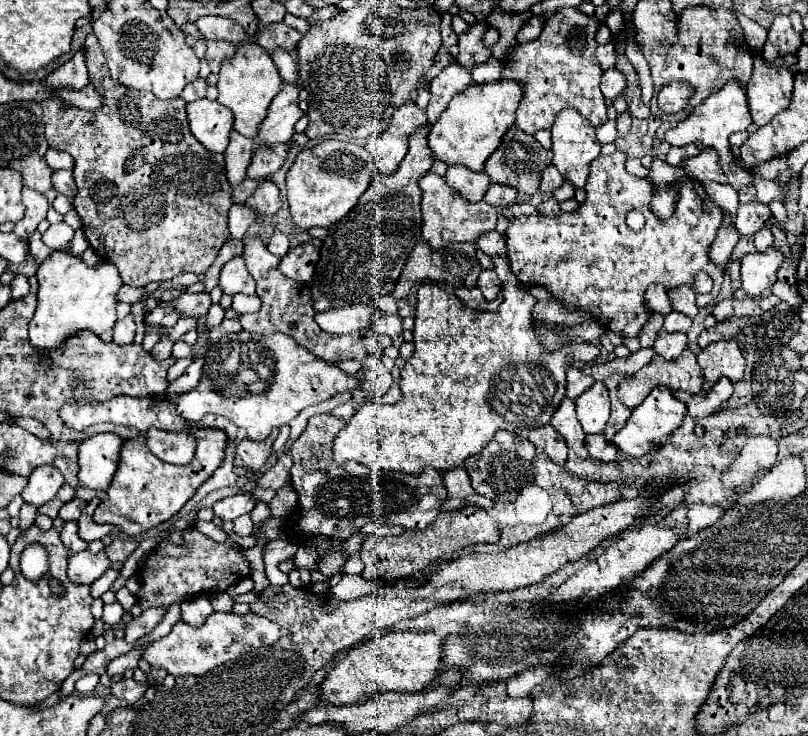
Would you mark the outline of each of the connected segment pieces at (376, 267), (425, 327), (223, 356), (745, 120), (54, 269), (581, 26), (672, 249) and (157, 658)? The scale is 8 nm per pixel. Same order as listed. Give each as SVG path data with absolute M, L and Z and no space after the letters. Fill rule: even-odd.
M430 124L426 128L418 128L414 136L410 136L410 148L406 158L400 162L396 172L392 174L378 174L372 178L370 188L360 196L358 204L336 224L330 226L330 234L322 244L320 260L316 264L314 280L312 280L312 296L314 296L314 308L316 312L324 312L328 308L342 308L354 302L370 302L378 300L380 296L386 296L392 292L394 282L398 280L408 254L420 240L420 198L422 192L418 188L418 180L422 174L430 172L434 164L434 156L430 156L428 146L428 132Z
M506 280L504 302L496 312L472 310L440 286L432 282L422 284L416 304L414 354L400 372L400 390L404 396L396 404L368 402L358 408L334 440L334 460L338 464L356 460L372 470L400 470L406 474L418 474L424 466L448 472L460 466L468 456L478 454L496 430L526 432L546 426L566 396L566 370L572 360L592 360L600 354L600 348L584 340L572 340L560 350L546 352L536 336L536 320L532 318L534 304L536 298L514 286L514 280Z
M246 330L226 334L210 344L204 364L200 384L180 396L178 414L192 422L200 422L208 412L226 416L238 428L244 428L250 440L266 440L272 428L288 424L302 408L360 384L356 376L342 372L336 364L310 356L306 348L294 344L282 332L274 336L254 336L254 332Z
M728 80L724 84L724 88L720 88L718 92L710 94L708 98L702 100L700 106L696 106L692 110L692 114L680 122L678 126L670 128L664 136L666 142L670 142L672 146L684 146L684 144L696 144L698 148L704 148L704 146L712 146L718 150L720 154L720 160L722 160L722 170L726 172L728 176L728 182L740 190L744 186L750 186L752 184L752 174L738 168L736 162L734 162L734 156L730 154L730 144L728 144L728 136L734 134L734 132L740 132L740 130L746 130L748 126L752 124L752 116L750 116L750 108L748 108L748 100L746 100L746 88L740 80Z
M52 252L52 256L40 264L38 272L38 308L30 320L30 344L38 350L54 350L64 338L74 336L80 330L102 334L114 328L116 322L116 294L122 286L114 264L98 262L96 266L84 264L82 258L68 252Z
M562 8L550 16L542 34L526 44L516 44L506 56L502 78L520 80L524 86L522 104L516 110L516 126L528 134L550 130L554 116L564 108L578 110L592 126L606 122L606 102L600 92L602 68L596 60L596 30L600 22L578 8Z
M616 150L608 158L598 158L594 160L594 164L590 164L590 176L586 182L586 202L576 212L560 212L554 218L542 216L542 214L510 218L510 226L506 230L508 260L518 282L540 284L548 288L570 310L582 308L592 312L594 320L598 320L604 328L624 338L638 336L642 326L652 316L652 312L644 302L644 294L650 284L662 284L666 290L678 288L684 284L692 284L694 276L704 270L714 280L712 292L696 296L696 306L704 308L716 300L722 286L722 276L724 276L724 270L706 258L708 248L722 224L722 210L708 198L702 182L684 180L674 184L674 190L678 194L676 210L668 220L660 220L650 210L654 186L650 184L648 178L638 178L628 174L624 168L626 158L628 156L624 152ZM630 210L638 210L646 218L646 224L640 232L632 232L626 224L626 214Z
M214 612L206 618L202 628L188 626L186 622L176 622L172 632L156 642L152 642L144 650L144 658L150 662L150 666L164 668L170 676L198 676L204 674L228 660L234 660L254 648L274 644L278 640L278 624L270 622L268 618L262 618L254 612L250 614L234 614L234 612Z

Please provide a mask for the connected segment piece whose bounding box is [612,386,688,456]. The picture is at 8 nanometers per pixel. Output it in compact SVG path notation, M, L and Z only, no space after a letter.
M662 386L654 388L646 396L646 400L632 410L632 416L628 418L626 426L616 432L616 436L612 438L612 442L614 442L616 448L620 448L622 452L626 452L628 456L644 456L650 450L654 450L666 436L670 436L672 432L676 432L686 415L688 414L685 404L674 398L674 394L672 394L670 388L662 388Z

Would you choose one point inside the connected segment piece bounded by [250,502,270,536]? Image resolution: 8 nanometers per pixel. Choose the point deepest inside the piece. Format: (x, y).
(261, 511)

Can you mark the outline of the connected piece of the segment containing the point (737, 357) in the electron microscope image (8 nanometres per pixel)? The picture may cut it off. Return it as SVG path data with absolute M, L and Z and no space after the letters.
M734 340L708 344L698 354L698 364L706 378L704 390L710 390L720 376L730 378L732 382L738 382L744 378L744 356Z

